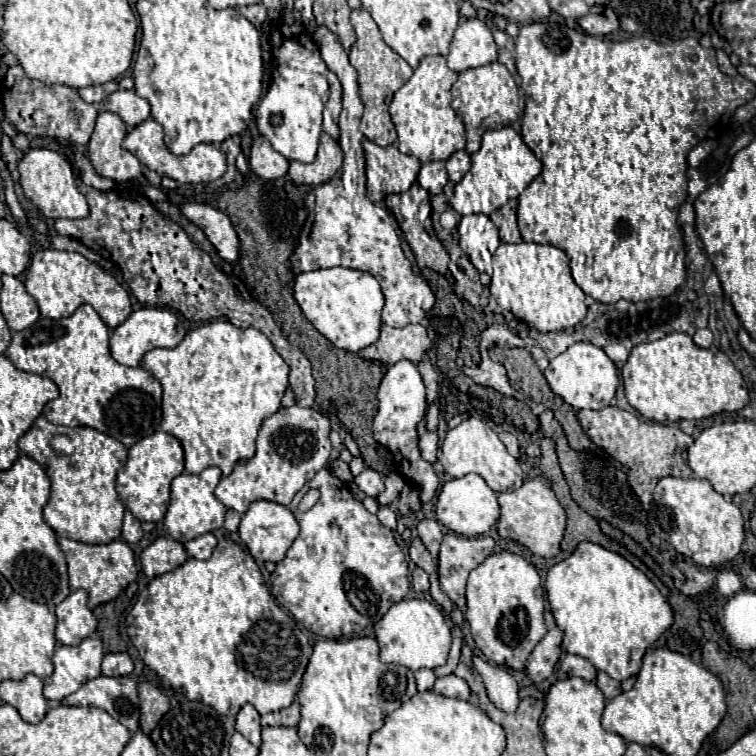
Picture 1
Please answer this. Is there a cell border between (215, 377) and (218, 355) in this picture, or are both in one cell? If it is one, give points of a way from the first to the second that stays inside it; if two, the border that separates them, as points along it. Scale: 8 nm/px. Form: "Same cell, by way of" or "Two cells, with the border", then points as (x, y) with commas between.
Same cell, by way of (212, 365)

